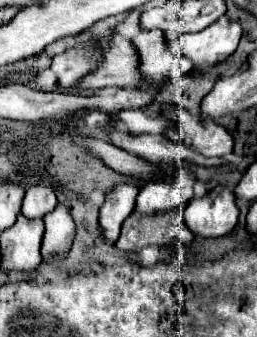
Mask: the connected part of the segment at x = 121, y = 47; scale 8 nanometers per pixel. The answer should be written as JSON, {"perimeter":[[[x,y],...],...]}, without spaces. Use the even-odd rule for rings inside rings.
{"perimeter":[[[116,34],[114,44],[106,48],[106,64],[102,64],[102,68],[98,68],[98,72],[92,72],[86,80],[80,80],[78,86],[92,90],[108,86],[134,88],[142,82],[146,82],[146,78],[140,72],[138,50],[126,36]]]}

